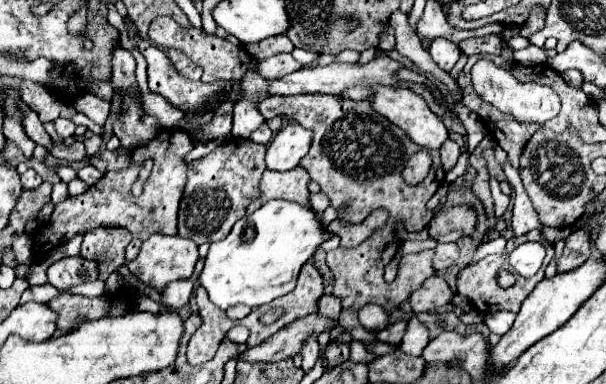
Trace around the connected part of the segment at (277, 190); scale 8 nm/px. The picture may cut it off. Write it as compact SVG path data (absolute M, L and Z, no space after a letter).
M302 167L284 171L284 173L266 169L262 175L262 181L260 181L260 197L250 203L248 213L254 213L270 199L296 201L296 203L304 203L308 207L308 189L306 189L308 181L310 181L310 175Z

